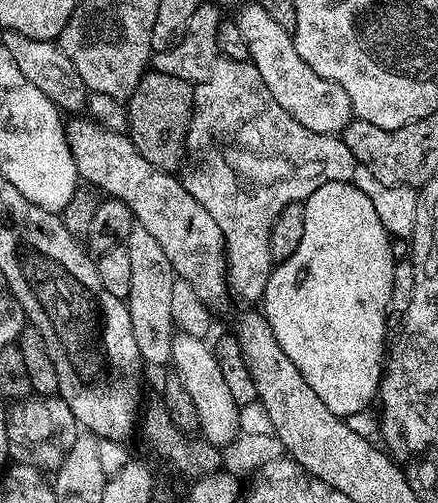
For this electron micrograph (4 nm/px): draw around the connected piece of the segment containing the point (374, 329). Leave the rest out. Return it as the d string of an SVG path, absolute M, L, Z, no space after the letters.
M333 181L324 183L324 187L316 187L316 191L312 191L312 195L306 198L302 205L302 215L304 217L304 233L300 235L300 243L296 243L296 251L292 251L292 255L288 255L271 268L266 290L260 298L260 312L268 319L268 323L272 327L272 335L276 335L276 343L280 343L280 347L284 347L284 355L288 355L288 359L292 359L292 363L296 365L296 371L300 371L300 375L308 381L308 387L312 387L312 391L316 391L316 395L320 395L320 400L324 403L324 407L328 407L328 411L345 419L356 415L356 411L371 408L370 400L373 397L375 400L380 393L384 358L388 353L386 317L388 318L390 313L392 275L396 260L390 246L392 238L386 232L384 225L380 223L380 217L376 215L372 201L350 181Z

